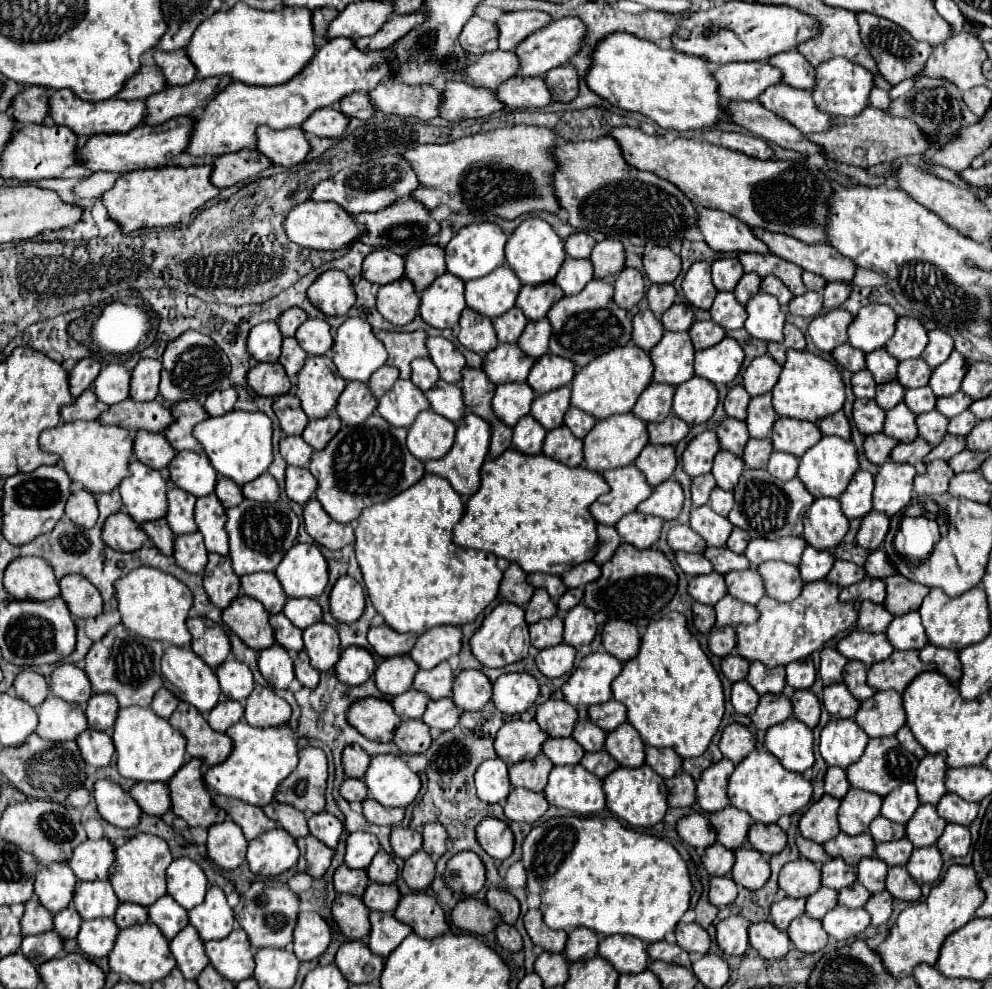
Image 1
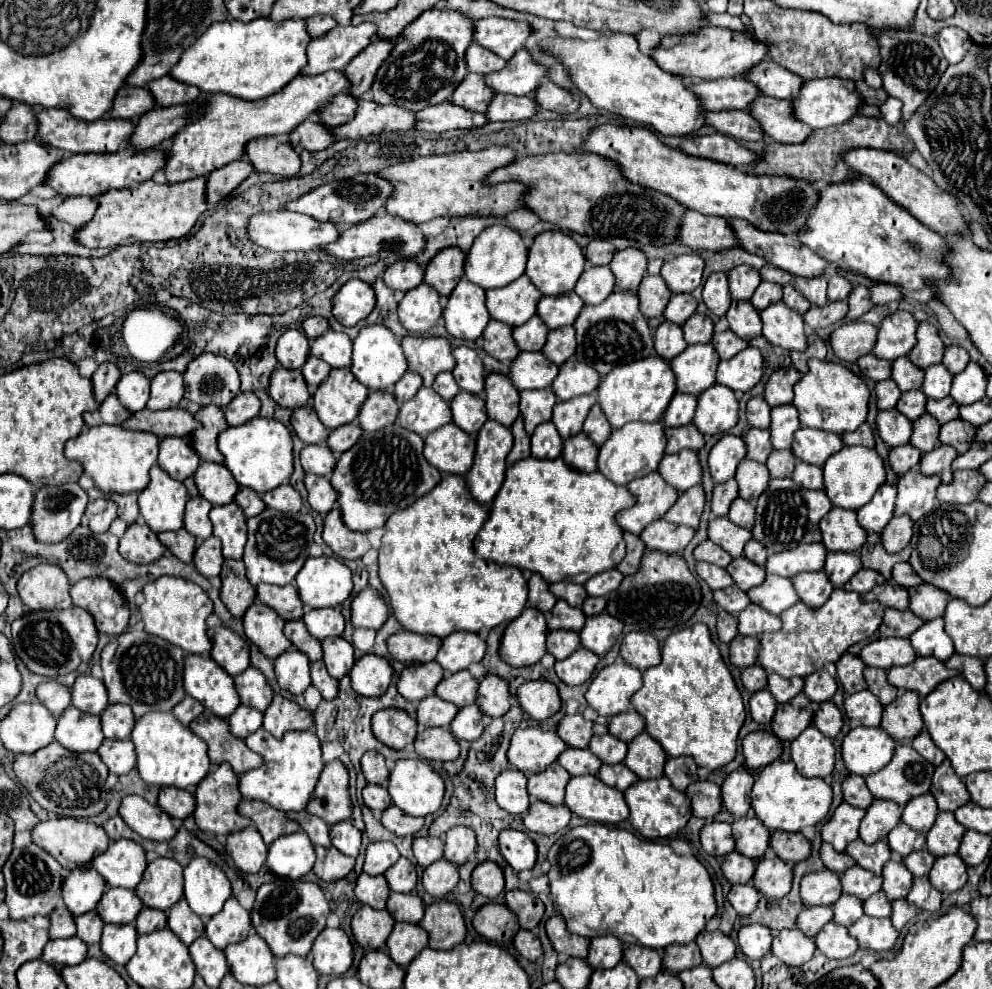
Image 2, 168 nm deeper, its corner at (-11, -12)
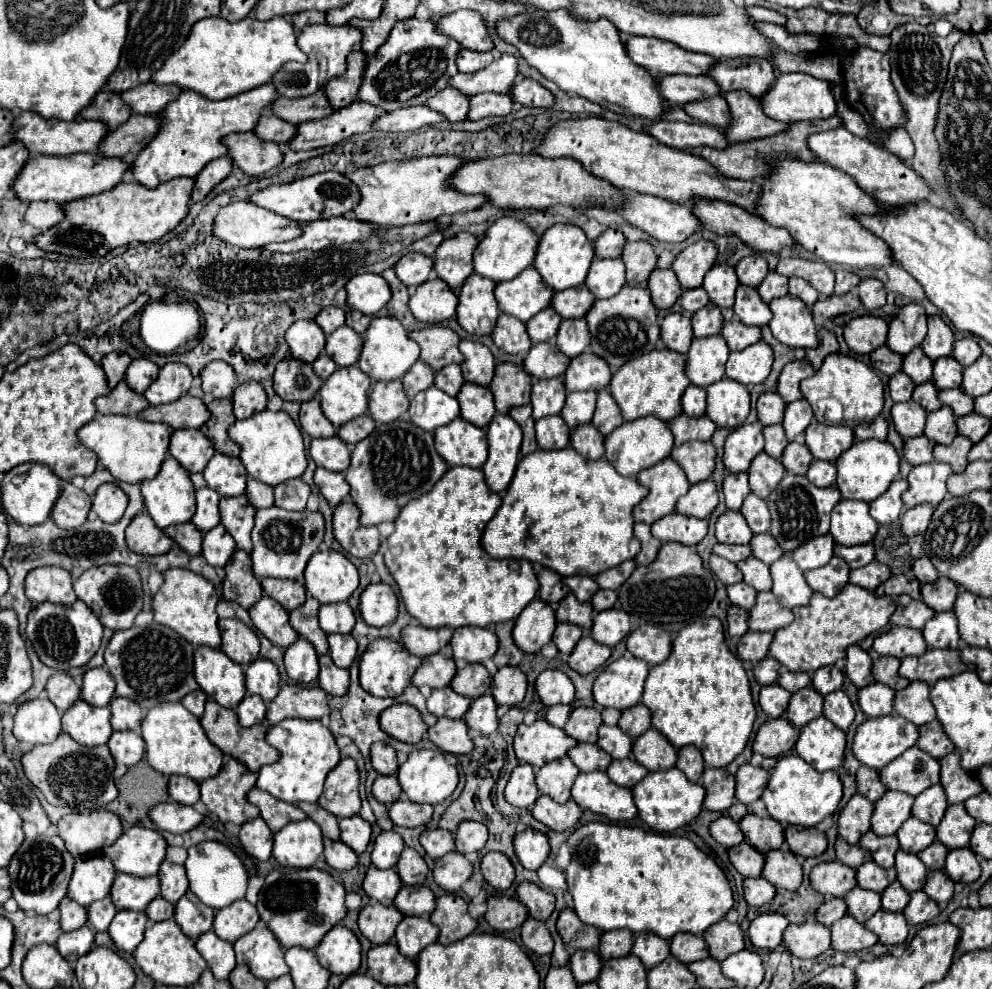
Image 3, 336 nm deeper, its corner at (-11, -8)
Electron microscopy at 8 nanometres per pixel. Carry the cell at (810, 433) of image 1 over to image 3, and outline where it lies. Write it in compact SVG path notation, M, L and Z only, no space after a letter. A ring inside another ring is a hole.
M812 421L806 429L806 447L814 459L834 463L842 451L854 443L854 431L844 425L822 425Z

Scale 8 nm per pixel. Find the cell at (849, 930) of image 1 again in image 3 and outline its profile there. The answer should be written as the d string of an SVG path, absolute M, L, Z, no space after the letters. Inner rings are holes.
M876 911L864 927L878 935L878 941L882 945L902 945L908 937L908 923L902 913L888 913L888 911Z

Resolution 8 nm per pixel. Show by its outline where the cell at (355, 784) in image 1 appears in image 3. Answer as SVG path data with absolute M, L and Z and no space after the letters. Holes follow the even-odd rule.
M378 775L378 779L372 783L372 795L376 797L376 801L380 803L394 803L400 797L400 785L396 777L382 777Z

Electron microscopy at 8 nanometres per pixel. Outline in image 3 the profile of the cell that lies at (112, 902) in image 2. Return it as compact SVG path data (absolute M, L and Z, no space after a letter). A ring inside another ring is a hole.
M118 873L110 891L110 899L116 905L116 909L144 911L158 893L160 893L158 877L140 879L140 877Z

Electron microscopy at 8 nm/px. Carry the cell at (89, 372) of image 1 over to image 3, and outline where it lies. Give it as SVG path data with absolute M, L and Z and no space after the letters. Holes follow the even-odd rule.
M108 353L108 355L100 361L100 365L102 365L104 373L106 373L106 379L108 379L108 387L110 387L110 389L116 387L116 383L124 379L124 371L126 371L126 367L130 365L130 361L132 361L132 359L130 359L126 353Z

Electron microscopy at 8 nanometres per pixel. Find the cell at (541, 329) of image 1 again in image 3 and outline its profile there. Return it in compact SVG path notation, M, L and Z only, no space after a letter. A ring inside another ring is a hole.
M564 319L560 323L560 329L556 333L554 343L570 359L584 353L590 343L586 321L584 319Z

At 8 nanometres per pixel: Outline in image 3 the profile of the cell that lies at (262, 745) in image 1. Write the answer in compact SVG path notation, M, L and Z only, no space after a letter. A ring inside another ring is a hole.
M284 719L284 721L280 721L280 725L268 727L266 739L274 749L278 749L280 759L272 765L264 765L258 771L256 789L266 791L266 793L274 795L276 799L282 799L282 801L294 803L294 805L302 803L302 801L316 803L322 793L322 785L324 785L328 771L334 769L336 763L340 761L340 751L336 747L336 741L334 741L332 733L328 731L328 727L322 725L322 721Z

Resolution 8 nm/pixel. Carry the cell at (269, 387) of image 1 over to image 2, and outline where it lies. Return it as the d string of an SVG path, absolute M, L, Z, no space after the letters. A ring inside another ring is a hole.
M278 367L272 377L270 377L270 397L280 405L280 407L304 407L310 399L306 381L302 377L302 371L292 371Z

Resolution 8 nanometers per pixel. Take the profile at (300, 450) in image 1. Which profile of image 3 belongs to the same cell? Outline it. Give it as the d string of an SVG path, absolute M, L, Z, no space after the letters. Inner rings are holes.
M312 439L310 457L318 467L328 471L344 471L350 465L350 449L338 439Z

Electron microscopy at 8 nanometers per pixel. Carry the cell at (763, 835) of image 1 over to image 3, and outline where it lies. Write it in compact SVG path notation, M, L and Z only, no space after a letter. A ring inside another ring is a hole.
M788 825L784 829L784 837L792 853L796 853L798 857L818 857L826 851L828 845L826 835L814 827L806 829L800 825Z

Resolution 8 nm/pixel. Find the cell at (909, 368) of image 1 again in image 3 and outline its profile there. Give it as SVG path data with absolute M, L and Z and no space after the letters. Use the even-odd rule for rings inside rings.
M940 357L934 361L932 383L936 389L956 389L962 383L962 365L952 357Z

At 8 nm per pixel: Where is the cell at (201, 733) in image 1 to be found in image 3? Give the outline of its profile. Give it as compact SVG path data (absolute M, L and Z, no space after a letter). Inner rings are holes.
M206 701L206 711L204 711L204 717L200 717L200 723L202 723L202 729L206 731L208 739L214 741L214 745L226 757L238 759L250 771L258 771L262 765L274 763L278 759L278 751L264 741L266 727L262 727L262 725L254 725L254 727L248 727L248 729L240 727L236 713L232 709L224 709L222 705L216 705L216 701Z

